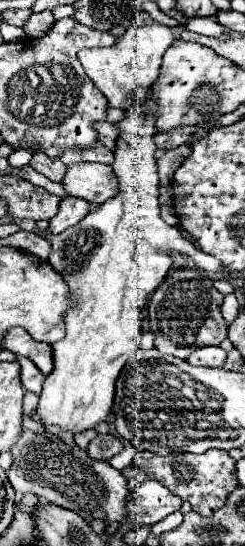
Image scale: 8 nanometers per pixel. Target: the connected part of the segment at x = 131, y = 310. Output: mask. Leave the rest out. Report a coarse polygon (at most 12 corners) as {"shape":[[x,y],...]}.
{"shape":[[154,102],[116,124],[118,196],[48,256],[78,306],[52,346],[44,426],[104,422],[140,308],[176,250],[160,218]]}

